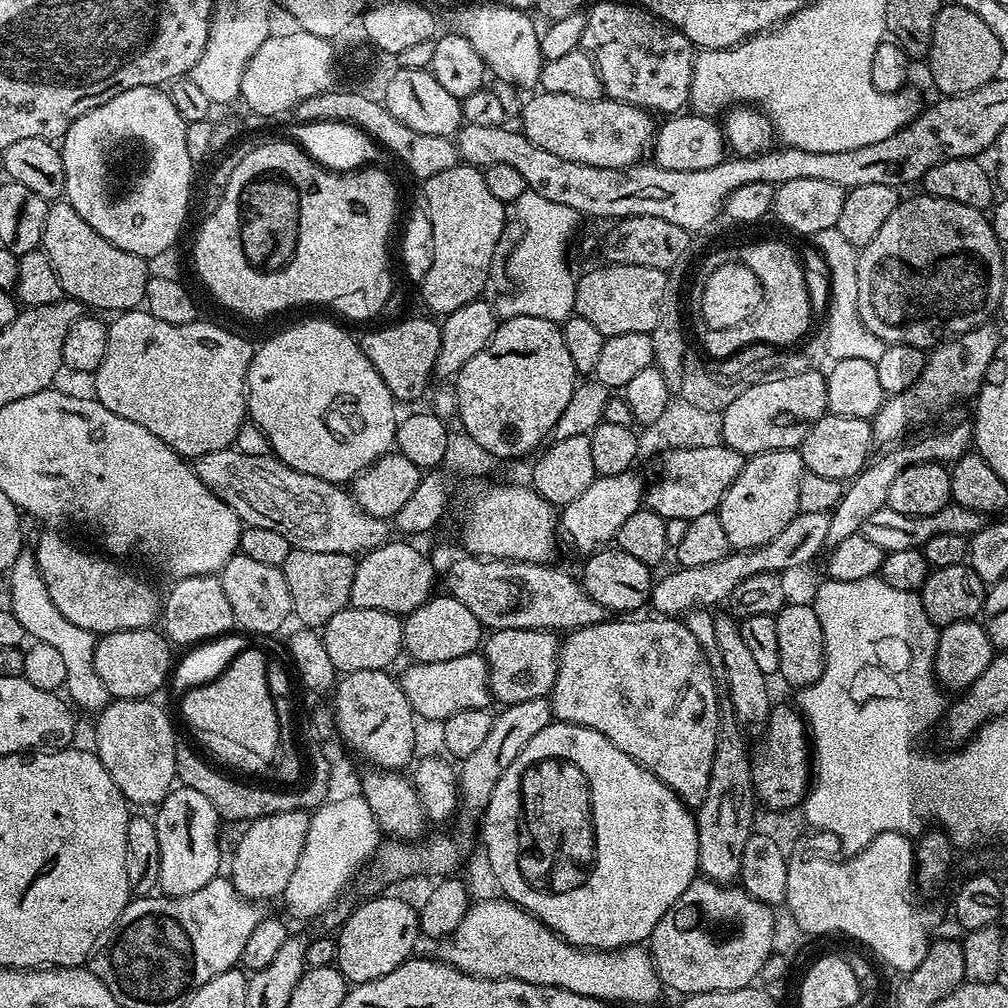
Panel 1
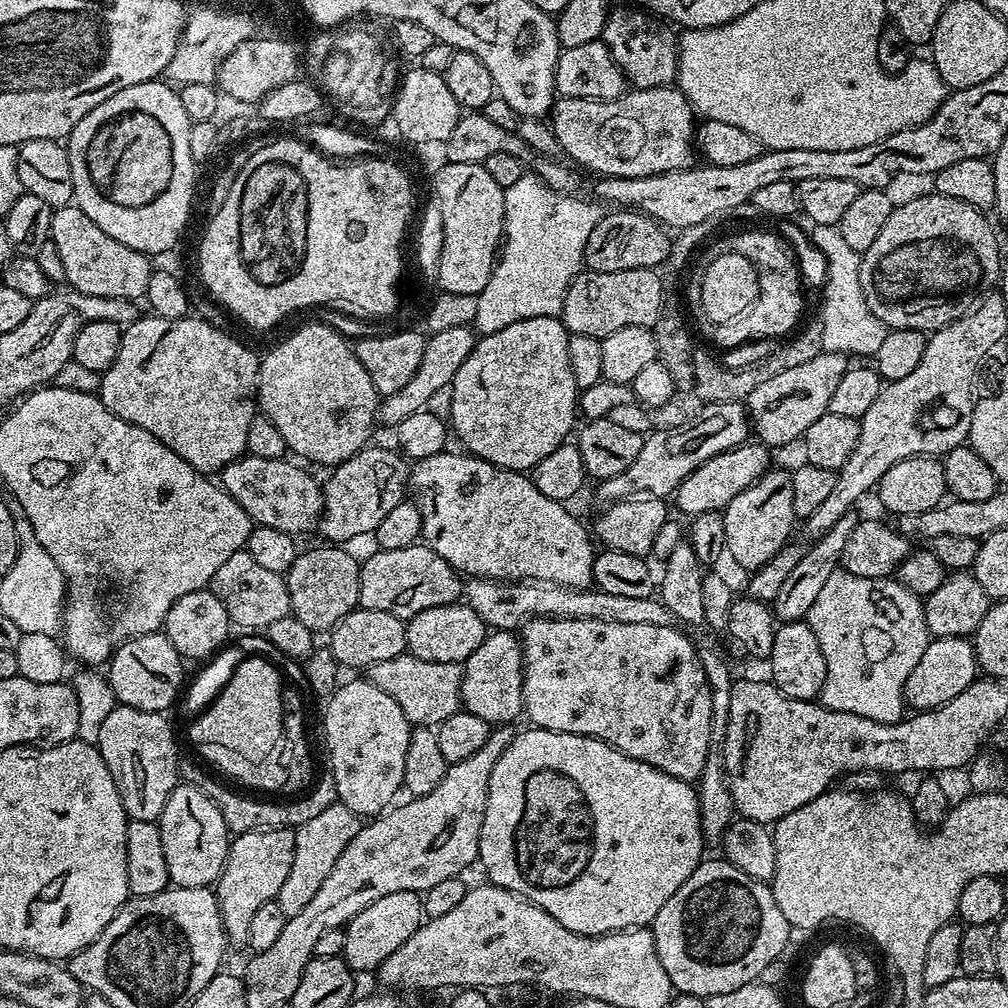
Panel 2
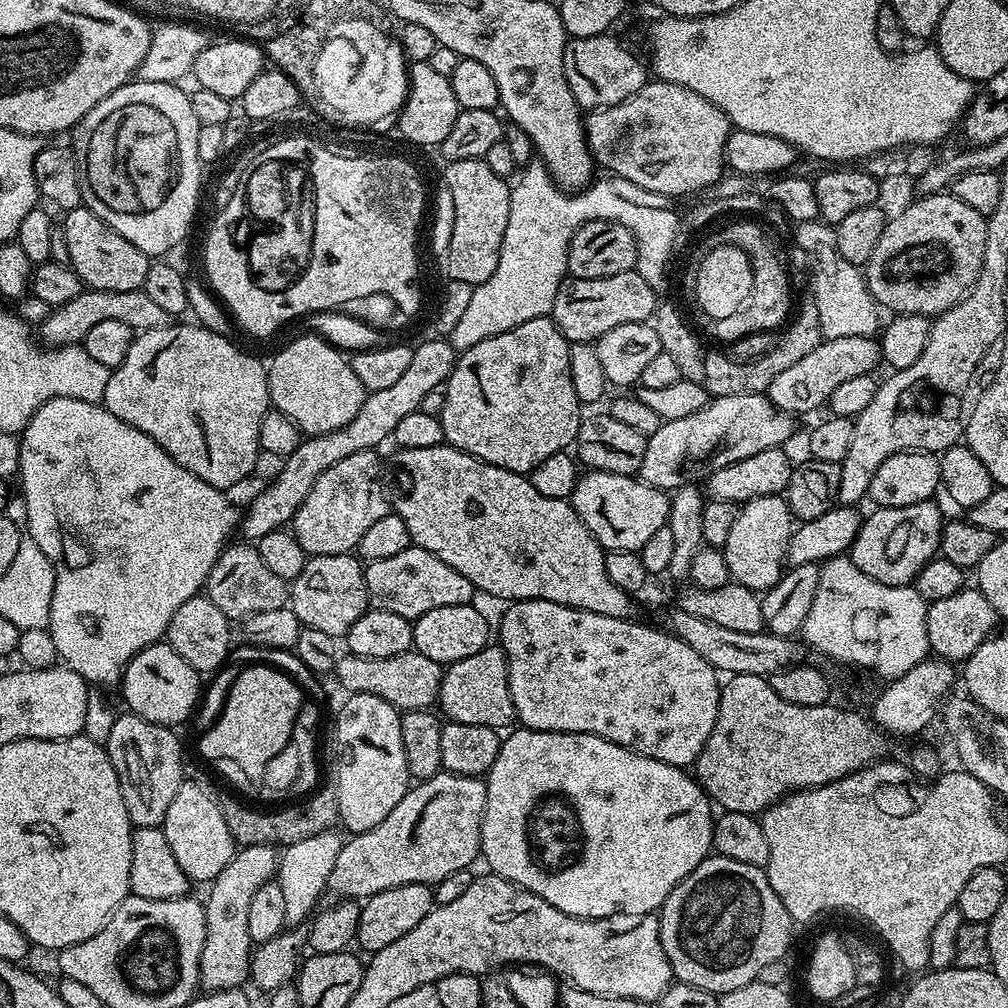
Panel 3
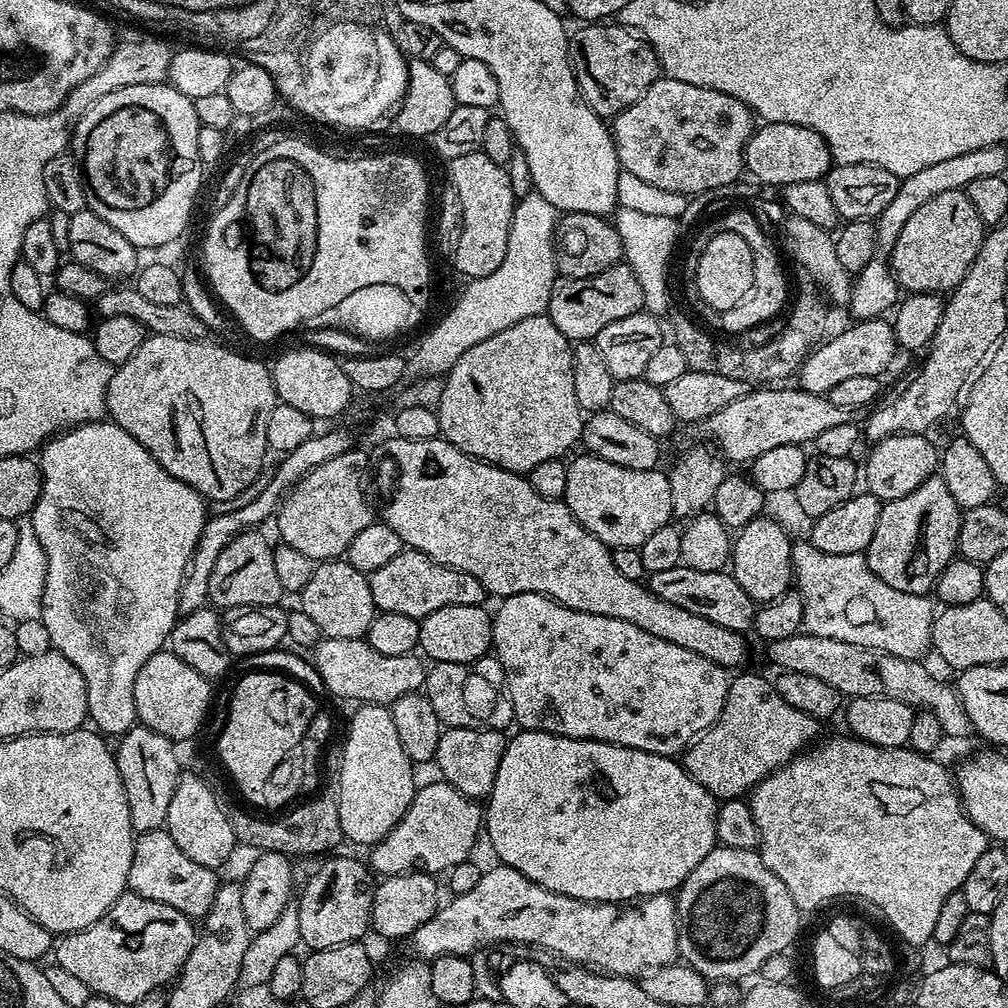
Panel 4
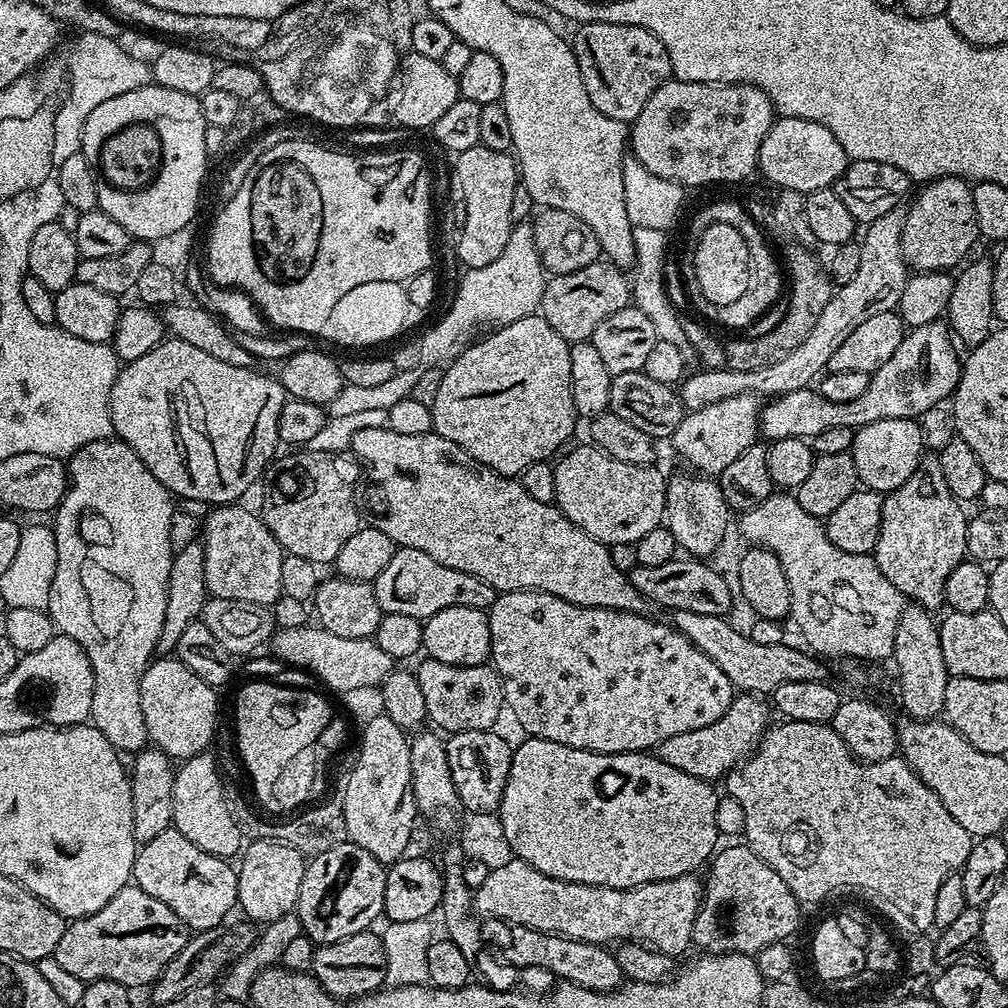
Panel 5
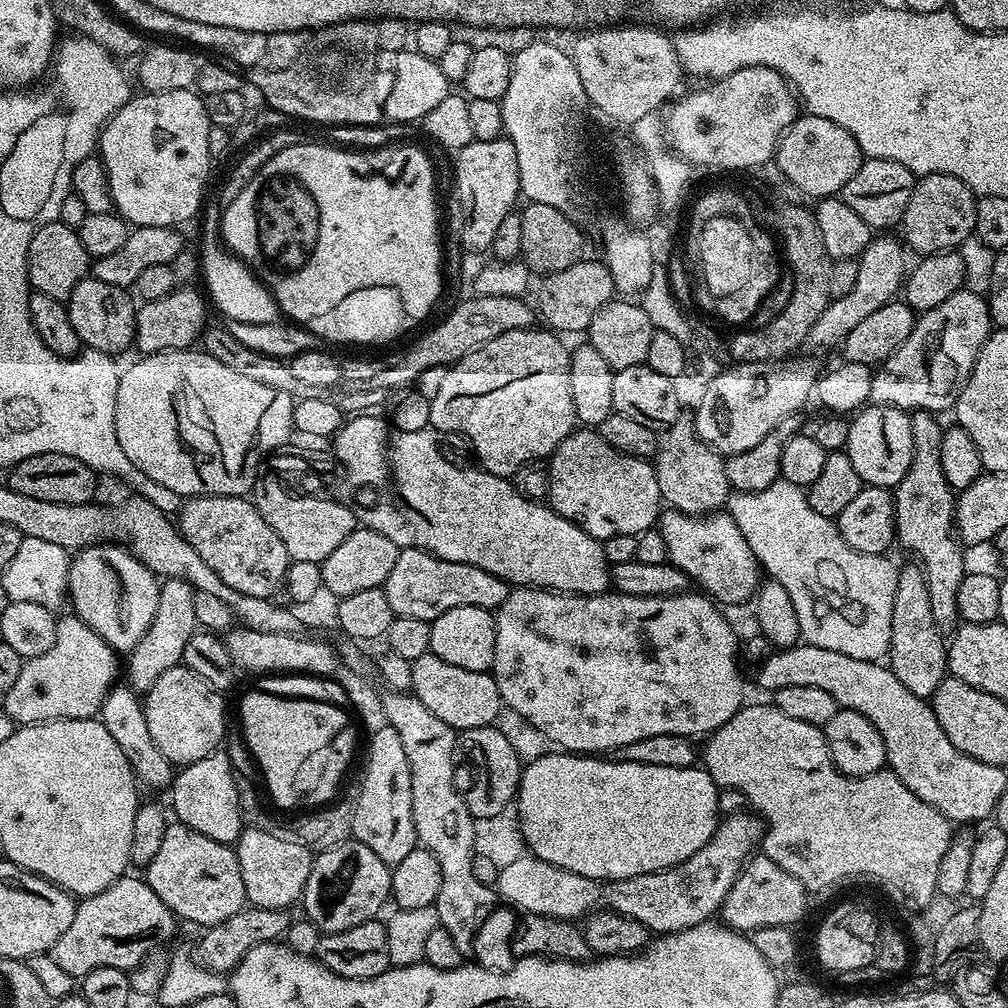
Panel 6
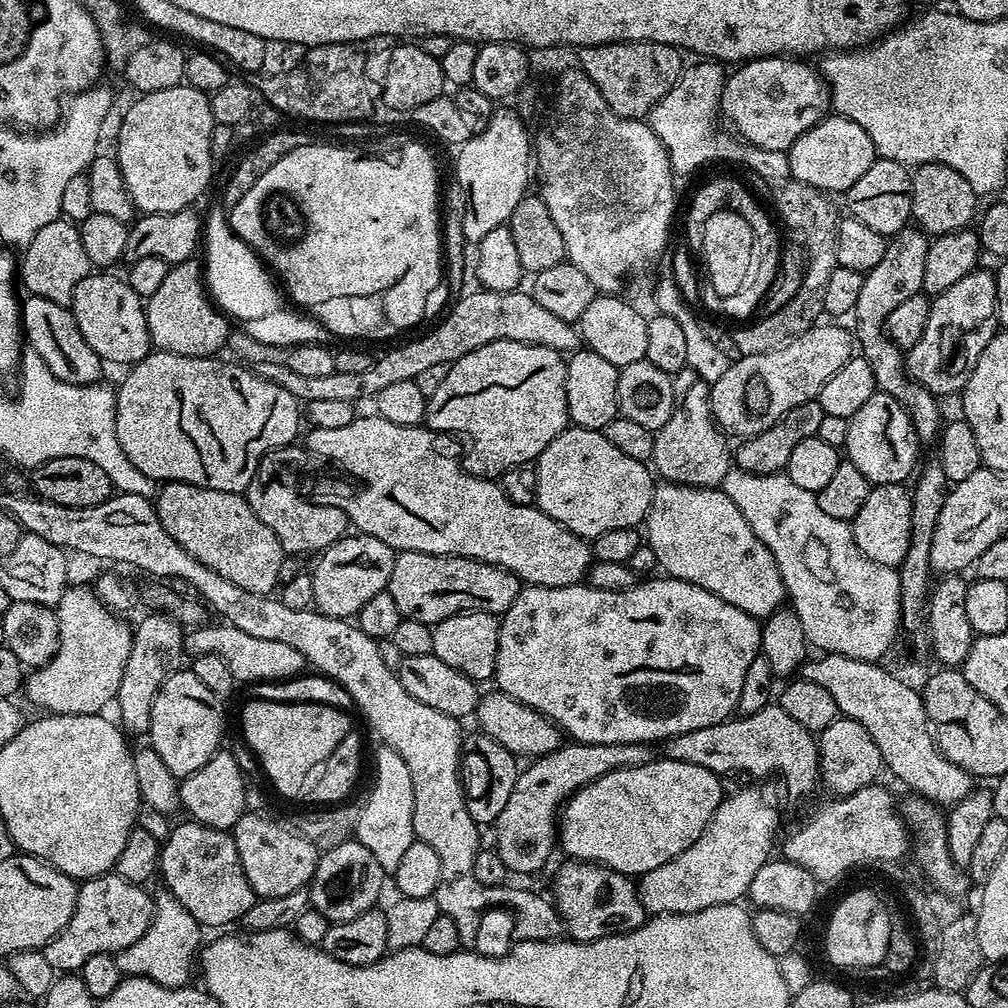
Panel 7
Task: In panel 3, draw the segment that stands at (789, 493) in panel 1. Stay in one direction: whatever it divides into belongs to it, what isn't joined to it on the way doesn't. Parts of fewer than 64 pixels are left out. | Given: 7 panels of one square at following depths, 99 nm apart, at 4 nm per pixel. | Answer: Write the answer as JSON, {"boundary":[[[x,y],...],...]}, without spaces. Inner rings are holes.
{"boundary":[[[783,495],[744,501],[739,505],[730,538],[726,538],[722,549],[729,577],[757,594],[773,588],[786,571],[788,543],[793,531],[794,517]]]}

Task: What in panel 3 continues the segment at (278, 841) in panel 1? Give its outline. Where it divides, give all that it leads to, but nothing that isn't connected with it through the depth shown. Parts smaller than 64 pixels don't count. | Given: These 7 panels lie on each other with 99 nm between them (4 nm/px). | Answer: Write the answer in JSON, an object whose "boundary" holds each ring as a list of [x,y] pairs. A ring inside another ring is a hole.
{"boundary":[[[245,844],[233,855],[232,860],[210,882],[212,888],[208,892],[208,900],[203,901],[204,917],[206,918],[206,942],[202,946],[200,959],[200,988],[208,992],[221,992],[227,988],[240,988],[243,980],[250,976],[250,965],[254,945],[250,938],[248,922],[250,915],[250,898],[254,898],[254,890],[262,886],[267,880],[273,879],[278,867],[278,852],[270,844]]]}

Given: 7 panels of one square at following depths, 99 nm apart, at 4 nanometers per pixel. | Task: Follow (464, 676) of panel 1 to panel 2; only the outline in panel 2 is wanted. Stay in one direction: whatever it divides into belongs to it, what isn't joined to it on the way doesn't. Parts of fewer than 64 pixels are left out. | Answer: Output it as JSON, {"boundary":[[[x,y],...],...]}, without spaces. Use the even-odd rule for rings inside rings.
{"boundary":[[[411,654],[389,658],[386,662],[374,662],[366,670],[366,679],[378,686],[378,690],[390,694],[390,698],[402,706],[402,714],[406,714],[412,726],[439,726],[446,718],[450,718],[450,714],[461,711],[463,677],[463,664],[426,662]]]}

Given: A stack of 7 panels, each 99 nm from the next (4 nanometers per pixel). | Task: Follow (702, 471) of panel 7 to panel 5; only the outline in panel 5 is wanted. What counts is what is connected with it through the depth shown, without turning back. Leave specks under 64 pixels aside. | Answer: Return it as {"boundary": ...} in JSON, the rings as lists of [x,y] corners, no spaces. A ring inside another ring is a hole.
{"boundary":[[[703,474],[676,476],[667,481],[664,515],[670,534],[674,534],[676,547],[692,558],[712,558],[728,532],[730,509],[719,483]]]}

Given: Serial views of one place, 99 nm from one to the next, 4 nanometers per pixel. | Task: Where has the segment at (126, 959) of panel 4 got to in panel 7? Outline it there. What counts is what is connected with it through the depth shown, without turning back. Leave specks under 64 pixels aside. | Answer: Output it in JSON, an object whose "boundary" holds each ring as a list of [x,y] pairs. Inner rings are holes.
{"boundary":[[[115,874],[83,881],[76,890],[76,905],[70,922],[66,922],[64,929],[42,949],[46,962],[50,962],[58,974],[76,974],[93,954],[115,954],[133,946],[152,924],[154,900],[150,892],[148,896],[148,890]]]}

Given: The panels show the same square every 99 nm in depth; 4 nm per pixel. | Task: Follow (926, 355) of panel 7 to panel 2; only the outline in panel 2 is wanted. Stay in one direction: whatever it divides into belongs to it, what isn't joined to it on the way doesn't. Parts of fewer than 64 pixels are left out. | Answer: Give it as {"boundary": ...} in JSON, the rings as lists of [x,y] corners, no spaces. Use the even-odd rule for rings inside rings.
{"boundary":[[[741,401],[704,404],[701,409],[700,420],[678,429],[677,432],[667,432],[666,429],[657,427],[647,433],[642,442],[642,451],[638,458],[634,458],[634,463],[627,470],[622,470],[622,474],[614,474],[614,478],[599,481],[598,488],[604,502],[671,497],[676,487],[691,472],[698,470],[702,462],[714,458],[714,454],[722,454],[726,450],[736,448],[749,439],[748,410]]]}

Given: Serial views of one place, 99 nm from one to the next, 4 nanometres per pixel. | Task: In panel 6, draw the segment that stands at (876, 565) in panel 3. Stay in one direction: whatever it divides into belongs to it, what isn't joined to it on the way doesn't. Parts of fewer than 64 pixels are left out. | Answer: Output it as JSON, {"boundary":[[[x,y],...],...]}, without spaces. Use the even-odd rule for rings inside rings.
{"boundary":[[[913,411],[910,415],[910,430],[912,431],[912,465],[906,470],[906,478],[894,489],[896,506],[896,539],[908,552],[917,556],[919,567],[924,569],[926,586],[930,590],[930,610],[934,610],[934,622],[940,631],[948,634],[958,624],[958,586],[962,586],[962,578],[966,575],[964,568],[964,552],[958,539],[954,525],[956,522],[956,496],[954,490],[946,482],[946,474],[942,474],[942,438],[944,428],[937,417],[930,412]]]}

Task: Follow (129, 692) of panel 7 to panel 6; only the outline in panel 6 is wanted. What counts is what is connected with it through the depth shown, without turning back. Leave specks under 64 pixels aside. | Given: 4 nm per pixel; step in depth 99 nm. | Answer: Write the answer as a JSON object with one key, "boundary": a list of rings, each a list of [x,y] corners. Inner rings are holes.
{"boundary":[[[167,578],[161,583],[158,594],[158,610],[154,610],[154,622],[150,622],[150,630],[142,634],[142,642],[127,653],[128,677],[126,683],[133,692],[143,694],[166,674],[166,670],[181,667],[186,650],[186,642],[198,630],[194,614],[195,591],[191,584],[178,578]]]}

